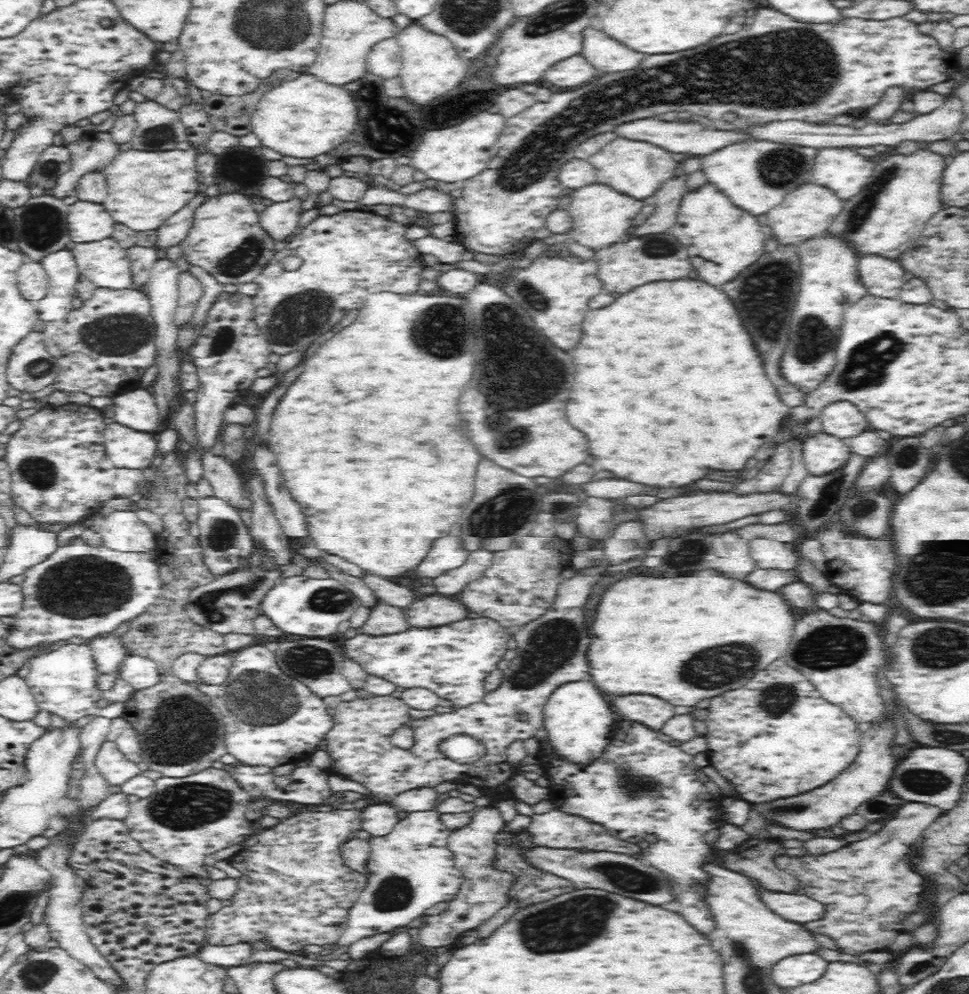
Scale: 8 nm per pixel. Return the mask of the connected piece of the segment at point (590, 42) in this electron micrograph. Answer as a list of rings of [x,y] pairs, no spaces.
[[[592,27],[588,28],[584,36],[584,52],[581,52],[581,55],[602,74],[632,70],[642,64],[645,57],[645,54],[630,50],[621,42]]]

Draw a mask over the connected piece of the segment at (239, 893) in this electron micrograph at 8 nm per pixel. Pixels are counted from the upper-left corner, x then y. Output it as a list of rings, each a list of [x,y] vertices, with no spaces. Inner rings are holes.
[[[330,810],[330,812],[302,812],[284,818],[274,828],[257,830],[257,843],[239,851],[228,859],[241,872],[237,889],[228,899],[228,906],[205,916],[205,933],[201,943],[228,946],[244,943],[280,950],[302,952],[307,946],[336,944],[342,936],[348,909],[357,894],[366,886],[366,878],[350,868],[341,856],[343,844],[356,836],[362,828],[361,810]]]

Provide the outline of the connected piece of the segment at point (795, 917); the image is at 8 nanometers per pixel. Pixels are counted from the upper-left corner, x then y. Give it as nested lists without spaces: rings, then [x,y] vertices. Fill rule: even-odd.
[[[760,889],[760,894],[764,904],[784,920],[804,925],[824,917],[824,904],[809,896],[766,889]]]

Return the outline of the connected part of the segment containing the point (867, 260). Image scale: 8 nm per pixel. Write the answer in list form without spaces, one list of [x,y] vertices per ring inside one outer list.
[[[864,256],[857,262],[858,278],[876,298],[898,299],[900,289],[908,275],[898,260],[888,260],[881,256]]]

